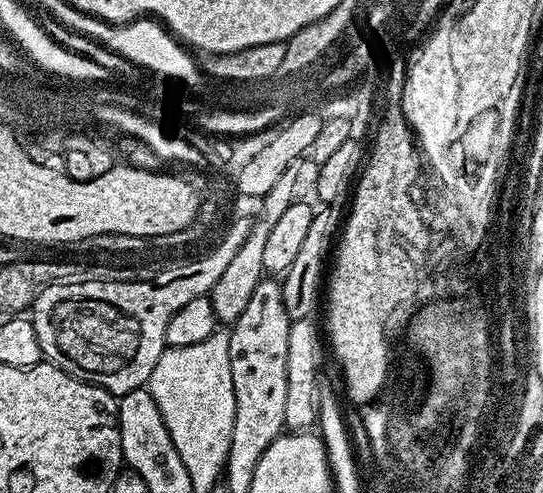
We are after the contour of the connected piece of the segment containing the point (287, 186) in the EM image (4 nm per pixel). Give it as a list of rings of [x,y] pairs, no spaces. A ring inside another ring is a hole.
[[[294,160],[291,165],[281,174],[279,181],[272,186],[272,190],[261,199],[262,208],[258,214],[258,218],[251,223],[248,238],[241,244],[240,250],[237,251],[236,257],[232,258],[232,262],[228,264],[224,274],[220,276],[220,281],[210,293],[213,302],[213,310],[216,313],[219,323],[233,324],[238,320],[240,314],[244,312],[248,301],[252,298],[252,292],[263,279],[263,256],[265,241],[268,238],[268,233],[276,226],[276,221],[284,214],[288,206],[292,204],[296,198],[296,186],[298,184],[299,161]]]

